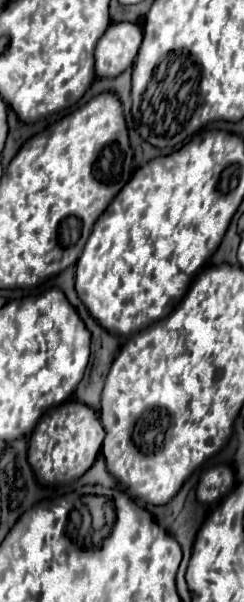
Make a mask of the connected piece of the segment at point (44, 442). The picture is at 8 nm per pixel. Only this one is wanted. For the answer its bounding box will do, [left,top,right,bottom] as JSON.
[29,400,105,482]

